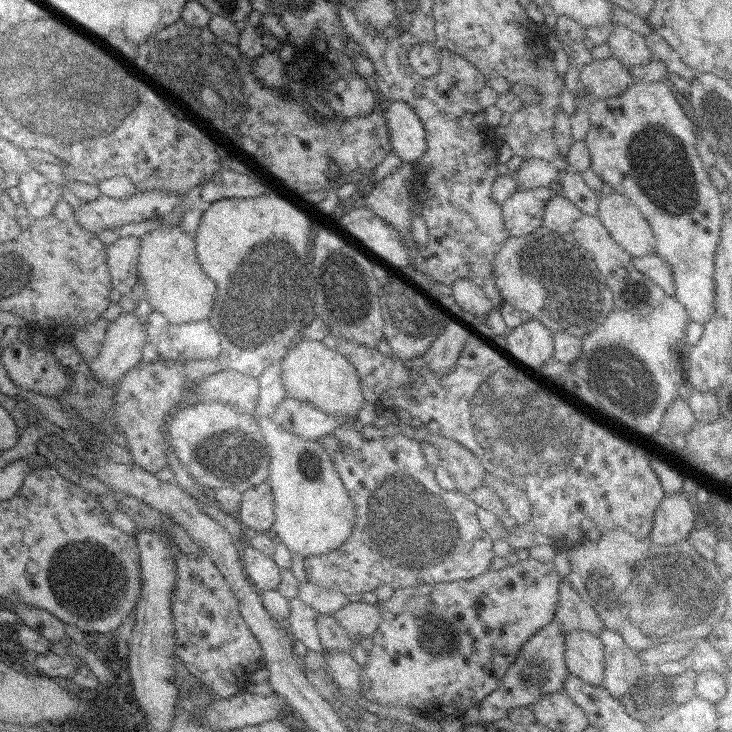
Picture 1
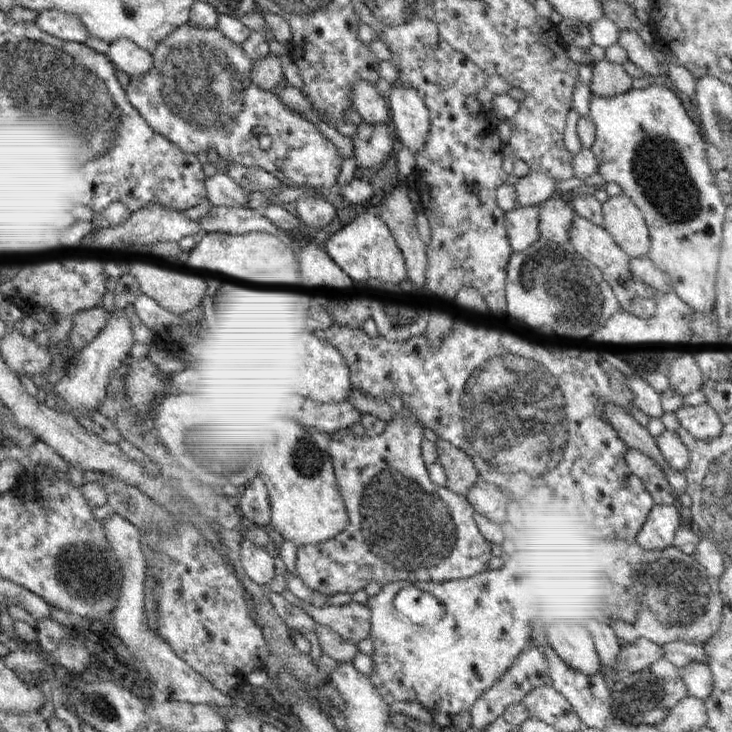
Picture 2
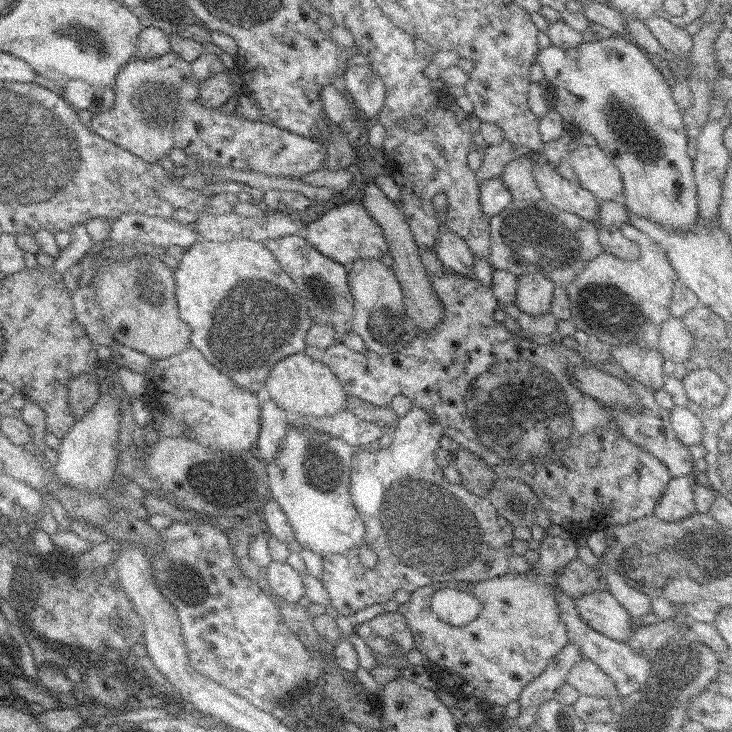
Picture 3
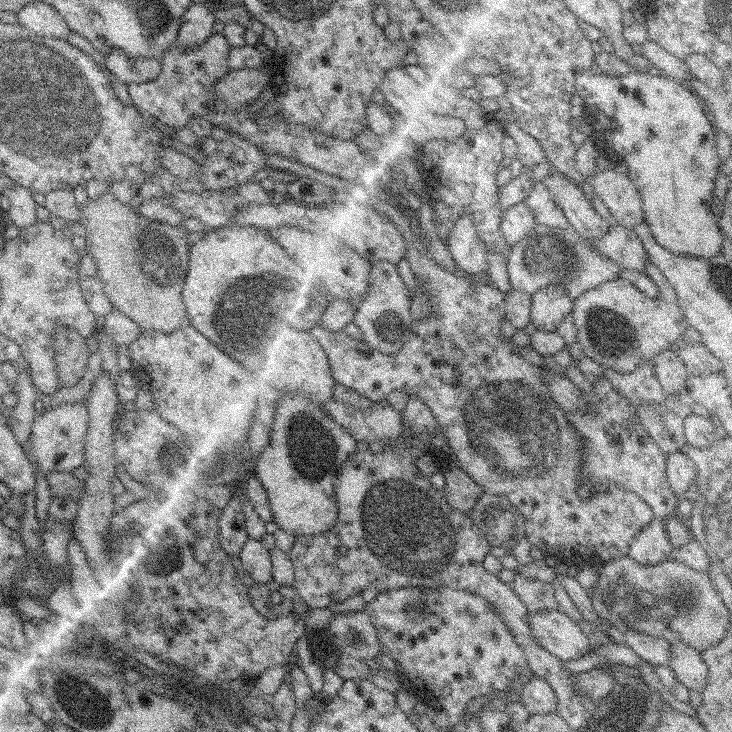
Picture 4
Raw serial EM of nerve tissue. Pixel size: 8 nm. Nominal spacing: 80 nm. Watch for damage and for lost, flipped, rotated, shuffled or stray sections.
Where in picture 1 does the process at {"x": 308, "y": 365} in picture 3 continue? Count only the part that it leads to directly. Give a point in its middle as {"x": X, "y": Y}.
{"x": 312, "y": 372}

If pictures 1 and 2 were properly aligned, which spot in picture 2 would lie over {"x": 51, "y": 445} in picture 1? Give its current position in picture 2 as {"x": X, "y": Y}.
{"x": 51, "y": 430}

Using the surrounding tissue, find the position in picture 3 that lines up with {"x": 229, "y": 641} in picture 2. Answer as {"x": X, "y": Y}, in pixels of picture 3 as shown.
{"x": 271, "y": 664}

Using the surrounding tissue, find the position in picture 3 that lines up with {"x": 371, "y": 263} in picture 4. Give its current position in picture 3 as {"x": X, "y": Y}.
{"x": 352, "y": 269}

